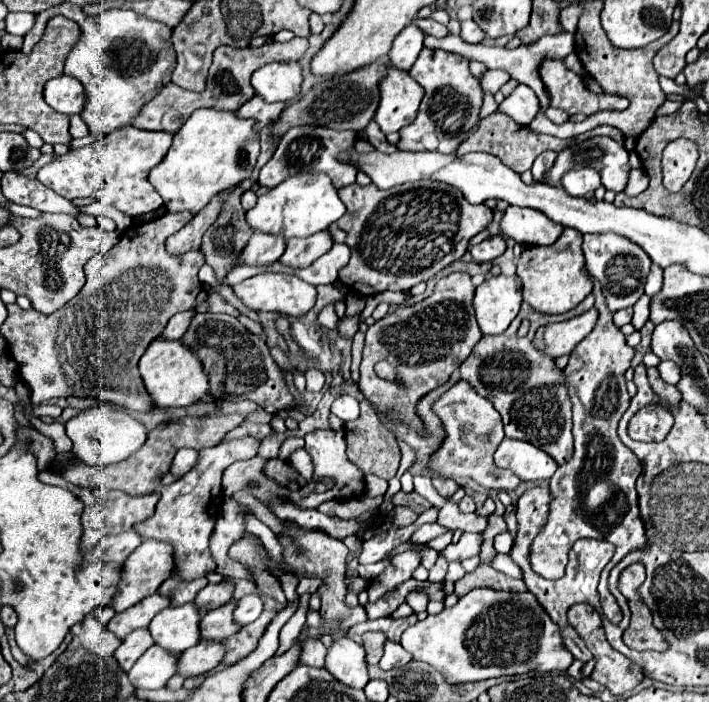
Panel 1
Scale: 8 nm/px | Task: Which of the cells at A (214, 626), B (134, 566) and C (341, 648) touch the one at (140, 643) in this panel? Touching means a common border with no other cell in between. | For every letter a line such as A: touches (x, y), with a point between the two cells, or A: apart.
A: apart
B: apart
C: apart

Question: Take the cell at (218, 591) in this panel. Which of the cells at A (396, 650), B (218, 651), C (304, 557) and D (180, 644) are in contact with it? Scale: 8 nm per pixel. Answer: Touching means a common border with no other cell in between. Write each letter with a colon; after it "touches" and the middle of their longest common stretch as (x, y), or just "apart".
A: apart
B: apart
C: apart
D: touches (197, 608)

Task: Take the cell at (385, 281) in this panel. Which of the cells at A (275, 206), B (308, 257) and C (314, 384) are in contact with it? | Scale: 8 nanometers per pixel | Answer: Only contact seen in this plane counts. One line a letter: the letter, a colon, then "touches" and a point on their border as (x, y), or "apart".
A: touches (343, 214)
B: touches (331, 235)
C: apart

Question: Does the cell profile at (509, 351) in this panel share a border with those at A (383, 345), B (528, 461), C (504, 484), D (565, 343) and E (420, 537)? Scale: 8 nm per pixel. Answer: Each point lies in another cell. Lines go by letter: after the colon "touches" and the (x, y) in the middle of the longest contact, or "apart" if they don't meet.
A: touches (470, 353)
B: touches (534, 446)
C: touches (490, 402)
D: touches (540, 349)
E: apart

